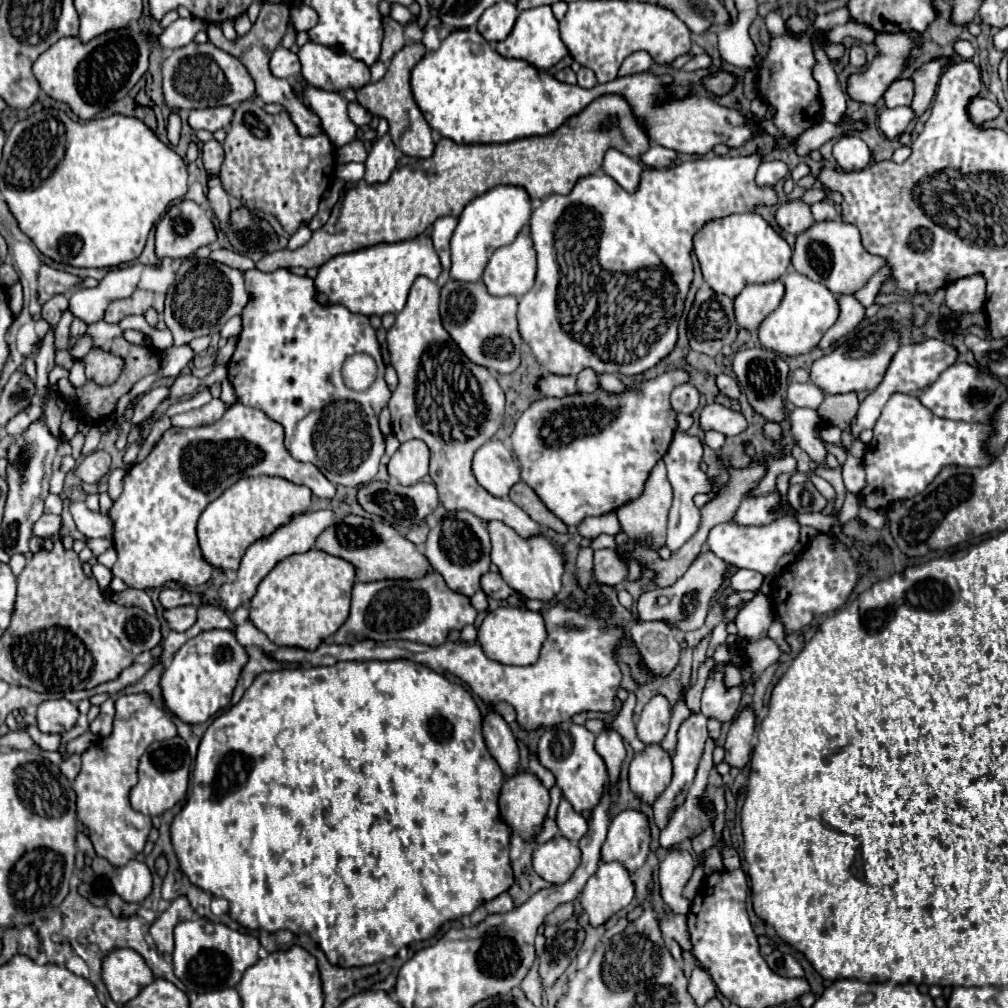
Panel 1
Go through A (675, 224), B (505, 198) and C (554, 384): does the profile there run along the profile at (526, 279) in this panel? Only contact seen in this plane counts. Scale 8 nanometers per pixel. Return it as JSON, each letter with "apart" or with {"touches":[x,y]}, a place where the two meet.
{"A":{"touches":[536,266]},"B":{"touches":[493,252]},"C":"apart"}

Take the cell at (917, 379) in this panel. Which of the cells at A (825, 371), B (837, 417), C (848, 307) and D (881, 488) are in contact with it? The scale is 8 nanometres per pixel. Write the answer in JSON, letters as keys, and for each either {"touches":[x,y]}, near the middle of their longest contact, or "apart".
{"A":{"touches":[885,372]},"B":{"touches":[858,408]},"C":"apart","D":{"touches":[887,401]}}

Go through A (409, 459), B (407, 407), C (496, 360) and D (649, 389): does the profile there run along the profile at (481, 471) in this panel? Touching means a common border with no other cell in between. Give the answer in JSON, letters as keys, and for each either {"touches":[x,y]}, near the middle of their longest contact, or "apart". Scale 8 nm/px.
{"A":"apart","B":{"touches":[475,475]},"C":"apart","D":{"touches":[515,459]}}

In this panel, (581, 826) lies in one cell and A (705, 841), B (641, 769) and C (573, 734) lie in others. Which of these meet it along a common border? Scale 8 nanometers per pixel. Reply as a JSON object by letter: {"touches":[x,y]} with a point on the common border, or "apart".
{"A":"apart","B":"apart","C":{"touches":[571,804]}}

